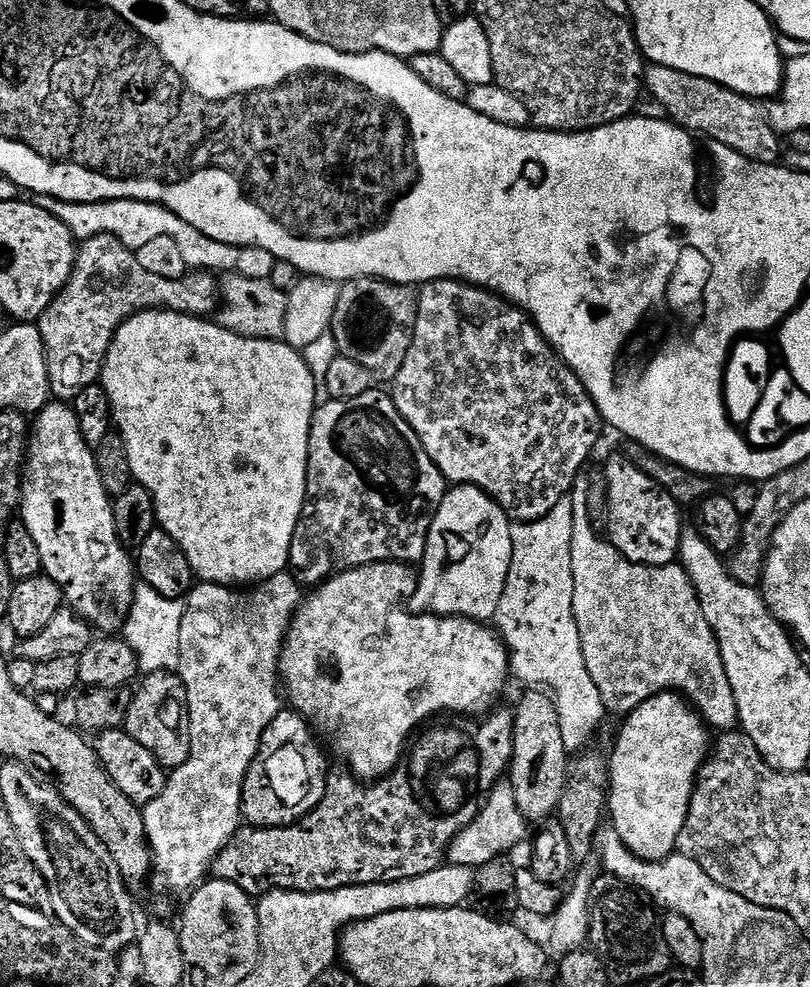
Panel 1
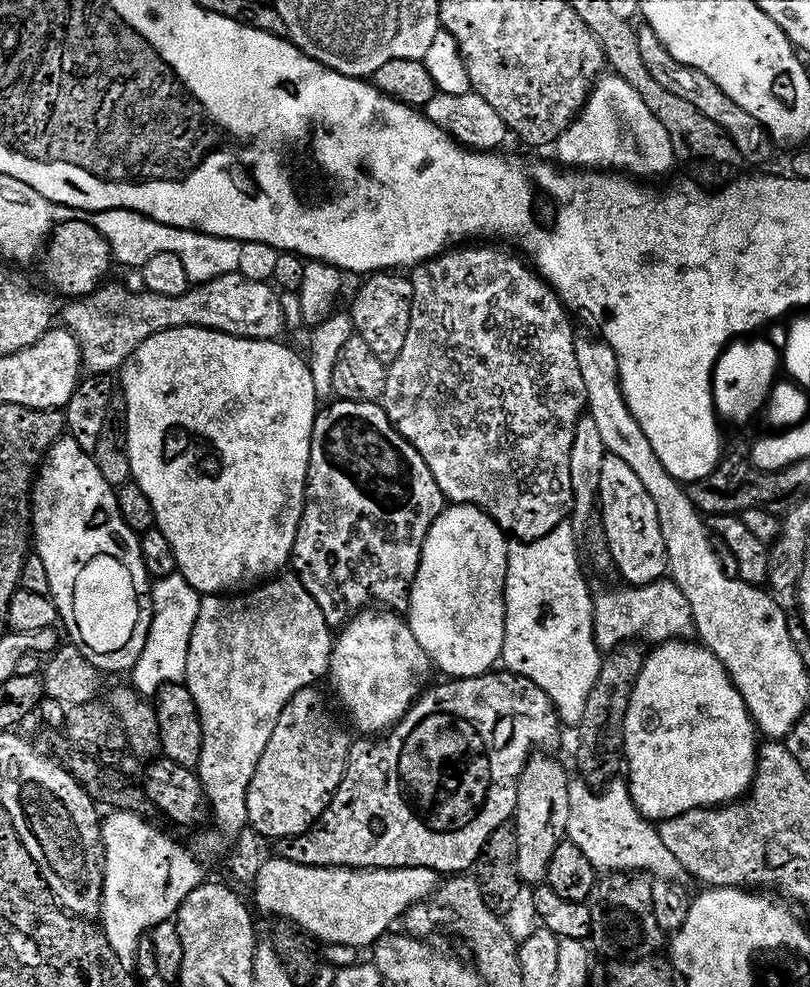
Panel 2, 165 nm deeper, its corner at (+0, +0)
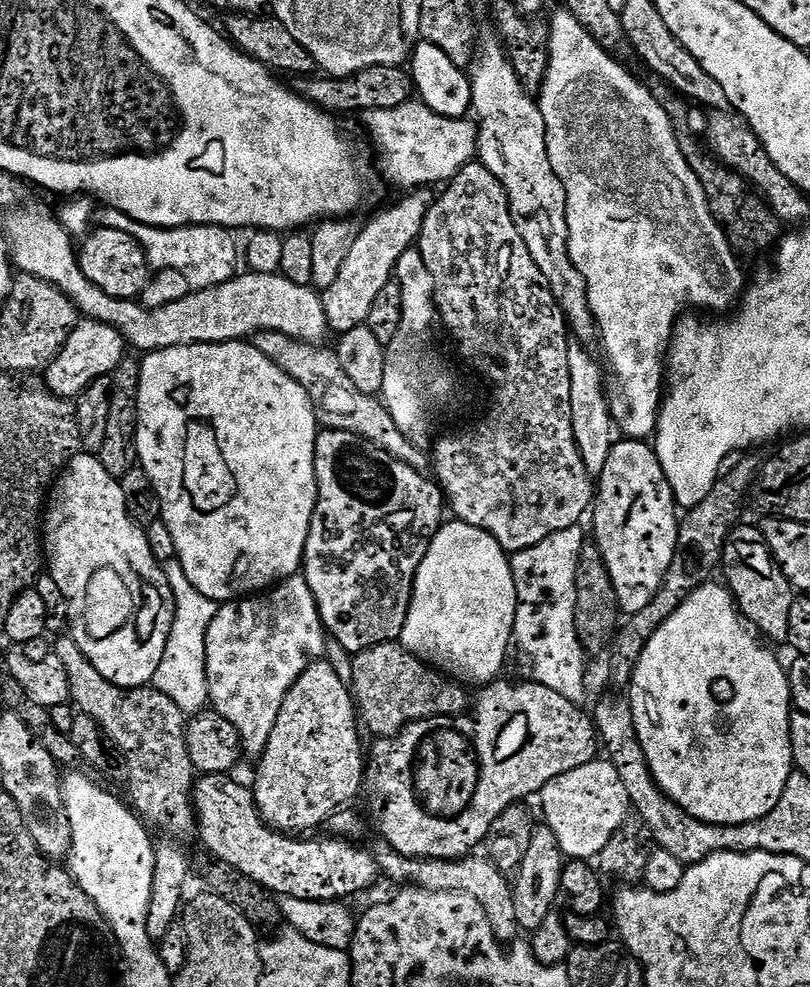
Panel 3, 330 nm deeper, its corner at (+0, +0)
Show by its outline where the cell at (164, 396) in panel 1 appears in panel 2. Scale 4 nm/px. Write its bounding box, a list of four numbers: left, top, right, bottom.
[118,328,318,596]

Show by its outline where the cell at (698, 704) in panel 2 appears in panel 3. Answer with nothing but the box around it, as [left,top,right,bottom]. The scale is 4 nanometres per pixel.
[630,582,794,824]

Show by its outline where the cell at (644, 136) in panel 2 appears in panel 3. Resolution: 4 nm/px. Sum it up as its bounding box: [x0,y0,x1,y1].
[538,10,746,441]

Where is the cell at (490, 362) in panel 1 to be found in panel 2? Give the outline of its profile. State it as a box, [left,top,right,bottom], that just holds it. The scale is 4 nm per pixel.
[382,246,588,542]

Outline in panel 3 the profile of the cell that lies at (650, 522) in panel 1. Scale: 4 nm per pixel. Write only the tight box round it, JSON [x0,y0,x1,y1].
[594,438,681,614]

